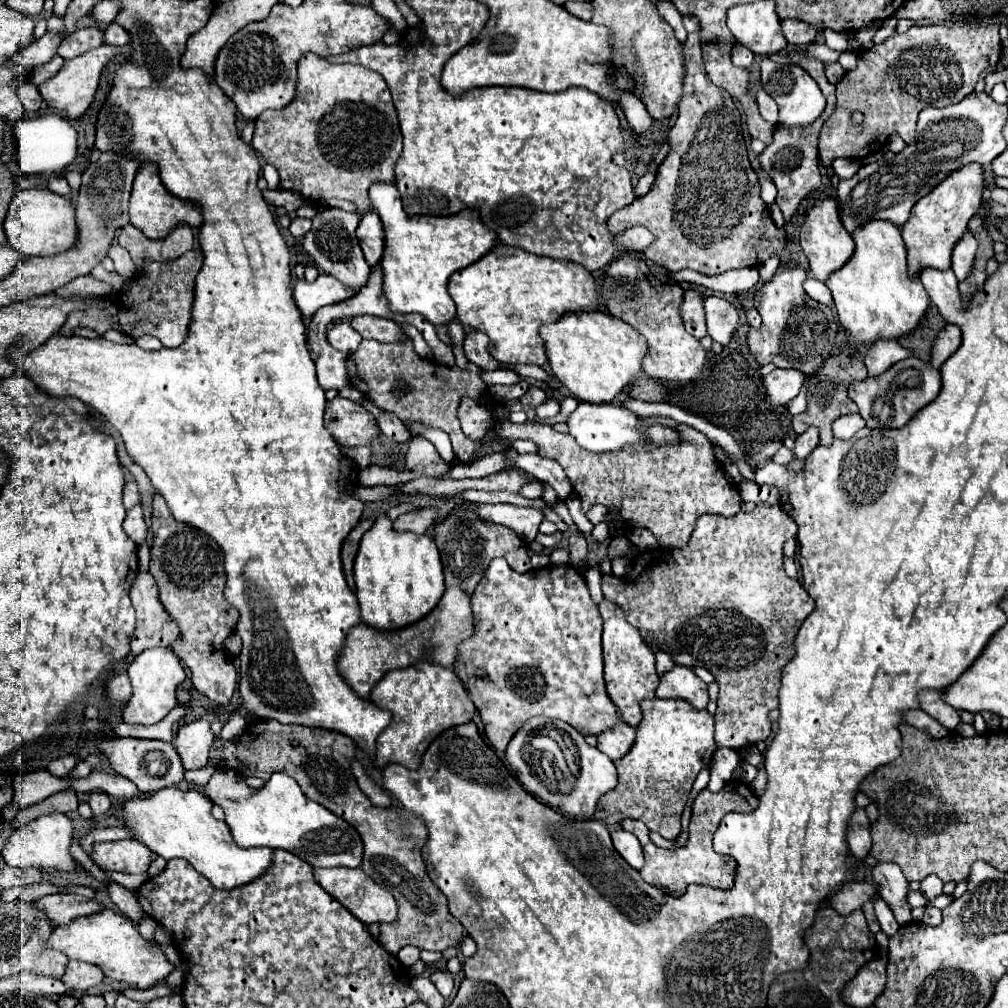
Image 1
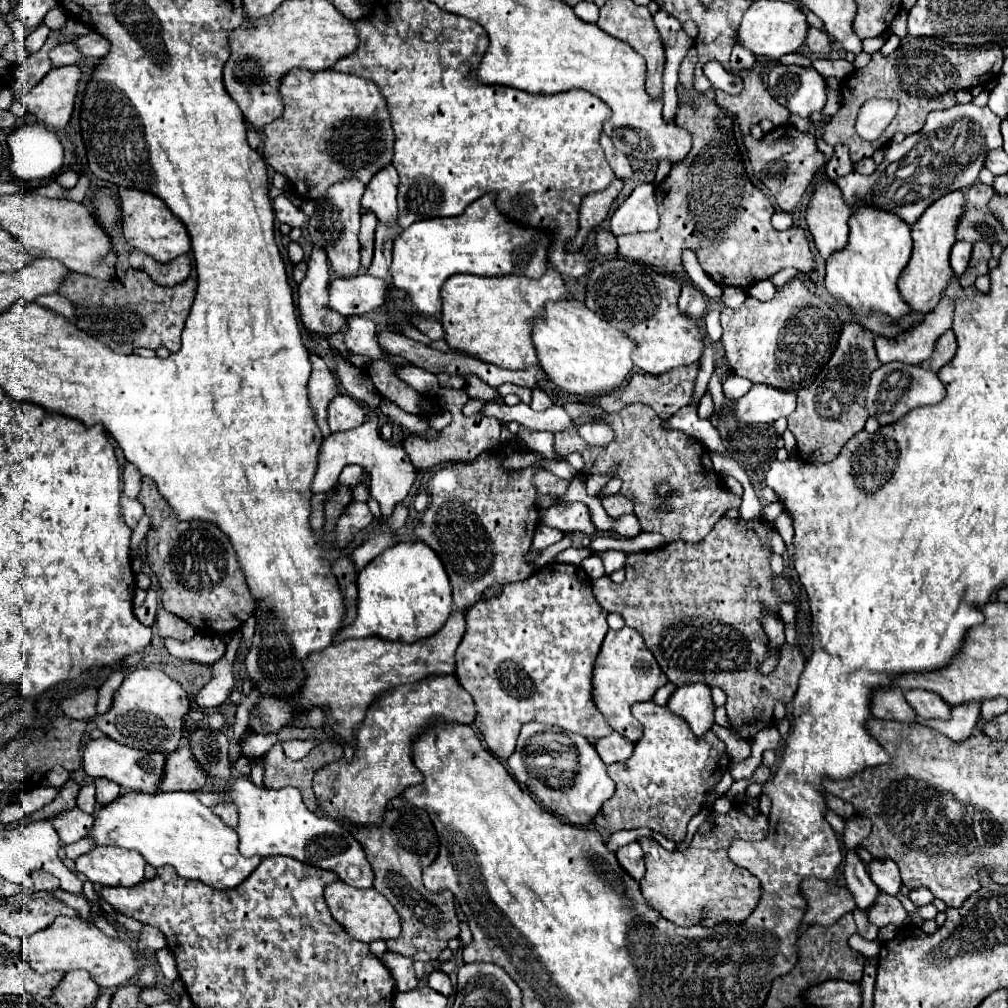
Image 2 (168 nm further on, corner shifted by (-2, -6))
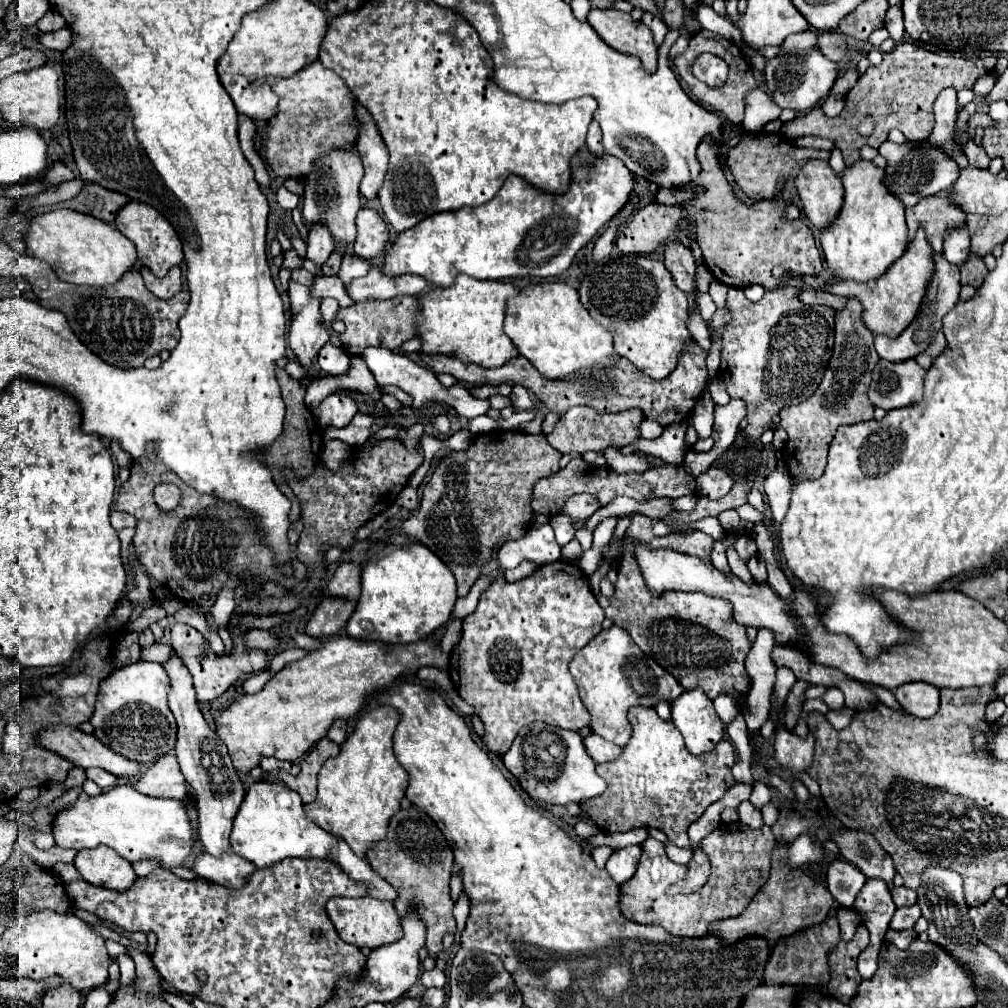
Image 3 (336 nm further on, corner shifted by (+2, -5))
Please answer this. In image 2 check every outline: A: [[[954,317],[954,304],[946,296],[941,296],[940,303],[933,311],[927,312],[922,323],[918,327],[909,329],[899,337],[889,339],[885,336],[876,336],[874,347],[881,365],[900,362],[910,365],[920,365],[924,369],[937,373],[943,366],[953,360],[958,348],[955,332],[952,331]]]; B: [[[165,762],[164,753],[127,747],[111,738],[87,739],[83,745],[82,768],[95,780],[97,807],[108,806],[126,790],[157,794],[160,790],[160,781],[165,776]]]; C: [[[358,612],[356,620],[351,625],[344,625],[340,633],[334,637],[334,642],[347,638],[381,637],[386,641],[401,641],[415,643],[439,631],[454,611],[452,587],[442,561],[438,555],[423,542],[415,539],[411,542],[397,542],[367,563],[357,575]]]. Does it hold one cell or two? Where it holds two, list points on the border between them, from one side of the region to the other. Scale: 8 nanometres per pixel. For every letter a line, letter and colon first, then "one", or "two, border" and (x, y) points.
A: two, border (951, 329), (946, 329), (934, 341), (929, 356), (919, 364)
B: two, border (94, 778), (103, 777), (112, 780), (123, 790)
C: one

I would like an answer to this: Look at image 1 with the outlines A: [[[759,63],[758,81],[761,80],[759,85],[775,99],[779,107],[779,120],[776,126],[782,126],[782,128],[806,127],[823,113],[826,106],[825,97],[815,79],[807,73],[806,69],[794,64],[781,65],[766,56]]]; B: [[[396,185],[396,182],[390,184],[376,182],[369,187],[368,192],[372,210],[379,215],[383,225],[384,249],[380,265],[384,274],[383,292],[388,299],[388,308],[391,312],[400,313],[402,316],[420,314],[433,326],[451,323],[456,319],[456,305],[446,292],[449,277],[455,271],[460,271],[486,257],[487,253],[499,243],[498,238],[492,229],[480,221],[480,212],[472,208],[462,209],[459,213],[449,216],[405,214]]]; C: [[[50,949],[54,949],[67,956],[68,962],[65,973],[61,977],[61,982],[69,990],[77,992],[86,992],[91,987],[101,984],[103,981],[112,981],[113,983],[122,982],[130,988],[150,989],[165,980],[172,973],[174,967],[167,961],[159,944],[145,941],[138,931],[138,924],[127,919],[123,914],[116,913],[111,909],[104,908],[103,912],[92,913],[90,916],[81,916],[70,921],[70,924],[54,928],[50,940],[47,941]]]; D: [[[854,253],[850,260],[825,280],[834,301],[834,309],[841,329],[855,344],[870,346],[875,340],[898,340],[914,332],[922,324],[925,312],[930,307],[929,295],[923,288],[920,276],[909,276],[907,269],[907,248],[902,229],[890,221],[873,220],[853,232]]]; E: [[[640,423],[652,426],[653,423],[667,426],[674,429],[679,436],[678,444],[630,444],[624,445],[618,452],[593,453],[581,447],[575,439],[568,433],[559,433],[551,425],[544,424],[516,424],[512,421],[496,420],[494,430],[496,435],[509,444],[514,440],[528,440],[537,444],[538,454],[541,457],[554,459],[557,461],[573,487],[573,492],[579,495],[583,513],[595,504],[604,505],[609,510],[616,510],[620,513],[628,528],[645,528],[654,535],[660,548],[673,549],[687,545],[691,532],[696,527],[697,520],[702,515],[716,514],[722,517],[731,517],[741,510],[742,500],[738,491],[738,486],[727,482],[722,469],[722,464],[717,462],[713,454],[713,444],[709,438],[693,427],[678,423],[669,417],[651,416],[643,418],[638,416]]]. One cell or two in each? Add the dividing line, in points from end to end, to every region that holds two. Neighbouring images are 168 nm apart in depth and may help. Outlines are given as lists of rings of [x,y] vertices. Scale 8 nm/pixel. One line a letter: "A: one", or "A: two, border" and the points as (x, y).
A: one
B: one
C: two, border (68, 960), (81, 960), (94, 964), (106, 979)
D: one
E: one

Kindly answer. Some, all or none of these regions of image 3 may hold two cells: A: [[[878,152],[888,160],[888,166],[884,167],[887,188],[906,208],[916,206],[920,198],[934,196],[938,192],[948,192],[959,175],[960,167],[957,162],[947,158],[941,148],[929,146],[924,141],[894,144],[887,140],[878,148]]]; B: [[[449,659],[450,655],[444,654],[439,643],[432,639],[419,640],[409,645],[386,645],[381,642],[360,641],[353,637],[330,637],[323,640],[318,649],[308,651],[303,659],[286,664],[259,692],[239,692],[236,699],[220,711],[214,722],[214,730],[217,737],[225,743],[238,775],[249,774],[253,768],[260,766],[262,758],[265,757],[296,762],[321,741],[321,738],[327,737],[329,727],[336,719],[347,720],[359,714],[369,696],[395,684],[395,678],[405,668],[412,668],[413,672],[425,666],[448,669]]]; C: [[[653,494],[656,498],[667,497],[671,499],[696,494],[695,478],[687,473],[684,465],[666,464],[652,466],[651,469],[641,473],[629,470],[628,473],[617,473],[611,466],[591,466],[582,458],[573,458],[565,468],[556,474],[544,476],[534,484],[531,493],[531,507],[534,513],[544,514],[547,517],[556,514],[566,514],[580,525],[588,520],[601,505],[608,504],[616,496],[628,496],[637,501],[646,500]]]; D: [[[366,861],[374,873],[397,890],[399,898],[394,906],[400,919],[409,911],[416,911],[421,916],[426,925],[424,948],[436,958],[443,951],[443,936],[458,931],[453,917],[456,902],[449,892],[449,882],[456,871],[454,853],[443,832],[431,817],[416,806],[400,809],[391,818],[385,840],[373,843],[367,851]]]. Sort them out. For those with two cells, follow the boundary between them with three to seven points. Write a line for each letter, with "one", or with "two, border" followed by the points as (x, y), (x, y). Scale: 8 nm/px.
A: one
B: one
C: two, border (602, 504), (592, 495), (580, 492), (575, 493), (563, 505), (562, 512)
D: one

